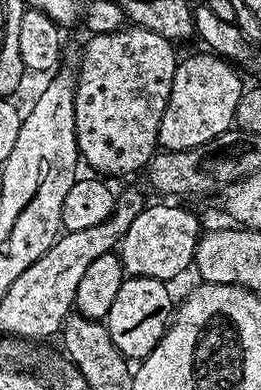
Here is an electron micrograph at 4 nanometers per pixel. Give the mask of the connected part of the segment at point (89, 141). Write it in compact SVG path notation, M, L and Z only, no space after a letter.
M139 27L115 29L89 38L76 79L76 142L83 164L109 178L139 169L141 172L158 149L162 115L178 64L177 46Z

